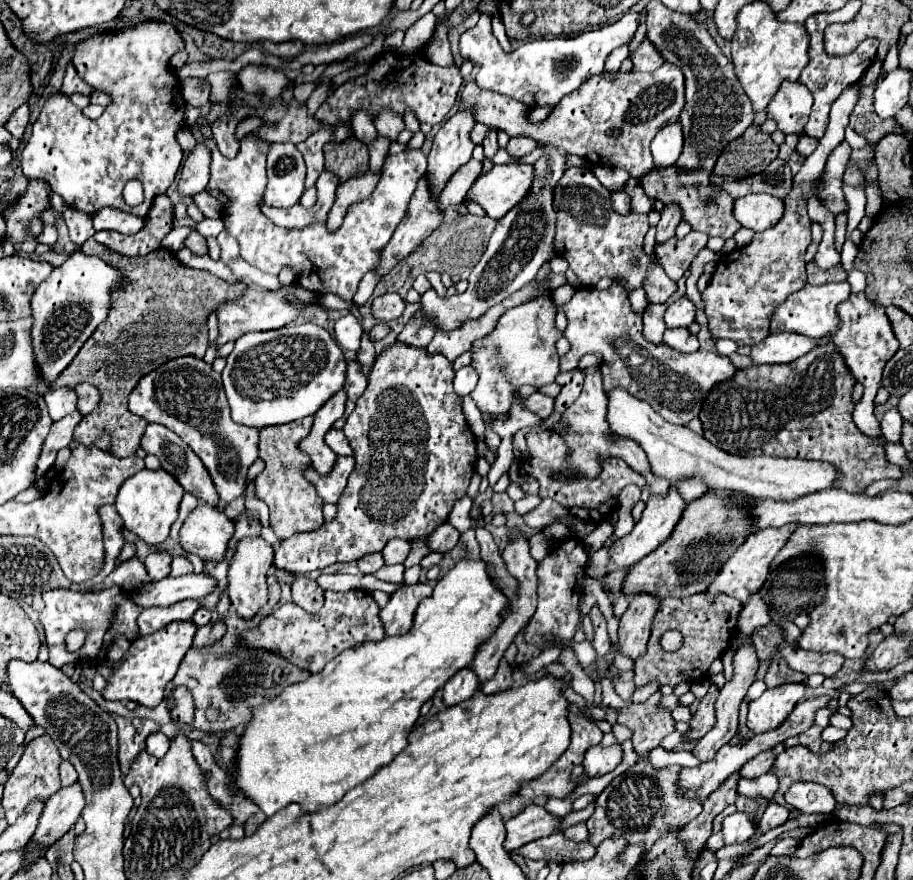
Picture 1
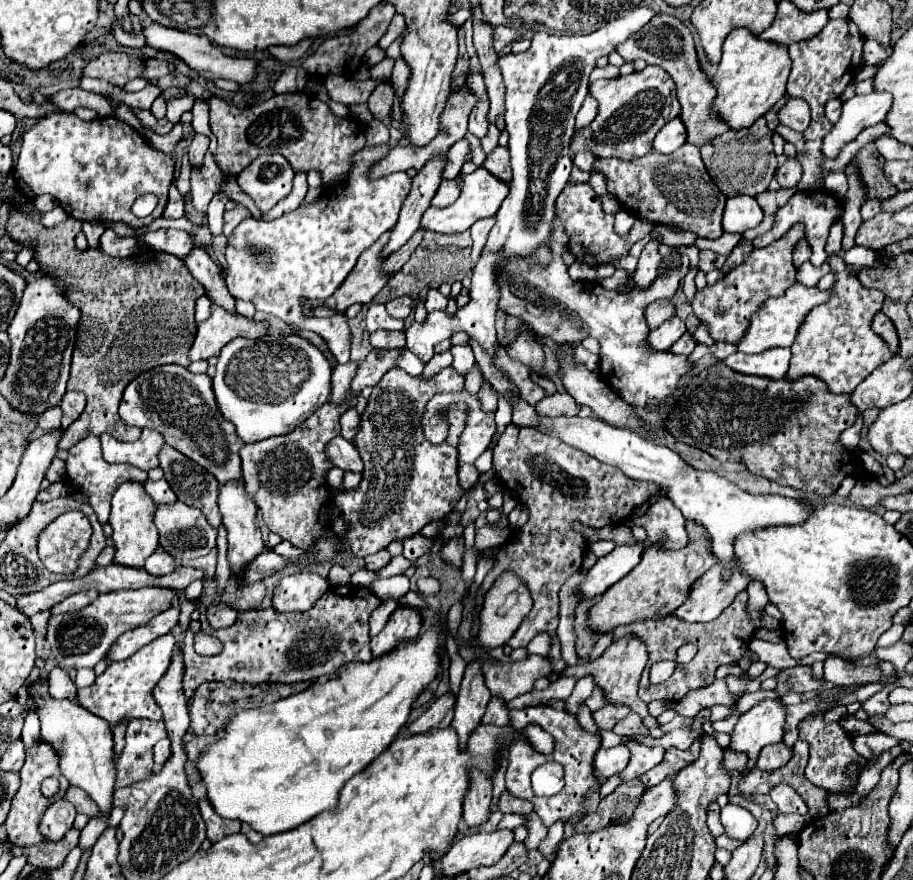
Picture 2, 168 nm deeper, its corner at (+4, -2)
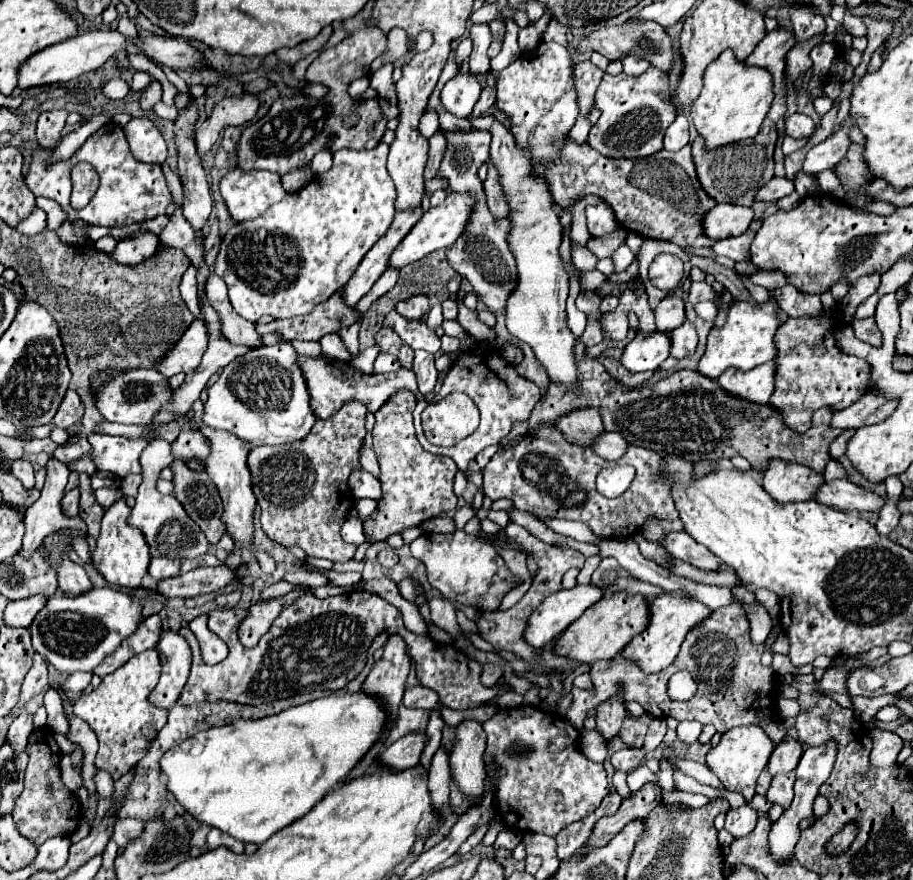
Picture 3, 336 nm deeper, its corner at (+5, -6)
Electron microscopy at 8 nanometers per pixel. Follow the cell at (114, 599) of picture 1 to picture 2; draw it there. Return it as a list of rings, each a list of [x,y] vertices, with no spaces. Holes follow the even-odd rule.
[[[88,589],[88,591],[84,591],[84,593],[70,595],[68,599],[64,599],[62,603],[58,603],[58,605],[54,605],[54,607],[50,609],[50,617],[62,615],[62,613],[70,613],[70,611],[80,611],[80,609],[84,609],[86,605],[90,605],[92,601],[96,601],[96,597],[98,597],[98,591],[96,591],[96,589]]]

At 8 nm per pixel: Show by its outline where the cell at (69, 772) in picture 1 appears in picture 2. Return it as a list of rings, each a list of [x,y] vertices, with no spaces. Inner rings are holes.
[[[70,785],[70,787],[66,789],[64,799],[68,799],[68,801],[76,807],[78,813],[84,813],[84,815],[88,815],[88,817],[92,817],[92,815],[98,811],[98,809],[96,809],[96,803],[94,803],[80,787],[76,787],[76,785]]]

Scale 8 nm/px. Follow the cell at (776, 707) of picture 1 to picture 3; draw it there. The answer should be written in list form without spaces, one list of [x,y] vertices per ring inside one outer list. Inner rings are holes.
[[[755,725],[735,727],[719,739],[717,747],[709,749],[707,767],[719,777],[721,785],[727,791],[739,791],[745,797],[745,801],[749,803],[755,797],[757,777],[767,767],[767,761],[769,761],[771,753],[773,753],[773,745],[771,745],[771,739],[763,733],[763,729],[759,729]]]

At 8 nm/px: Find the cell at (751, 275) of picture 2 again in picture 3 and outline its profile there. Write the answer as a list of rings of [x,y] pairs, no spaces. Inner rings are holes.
[[[693,283],[691,285],[691,293],[689,293],[689,303],[697,305],[699,301],[713,301],[715,299],[715,293],[711,291],[711,285],[709,283]]]

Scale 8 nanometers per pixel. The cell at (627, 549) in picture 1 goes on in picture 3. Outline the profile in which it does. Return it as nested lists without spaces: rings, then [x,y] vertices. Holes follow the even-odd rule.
[[[577,585],[569,591],[557,591],[547,597],[529,617],[527,627],[523,631],[523,639],[535,649],[545,647],[553,641],[561,631],[567,629],[591,603],[603,597],[601,587]]]

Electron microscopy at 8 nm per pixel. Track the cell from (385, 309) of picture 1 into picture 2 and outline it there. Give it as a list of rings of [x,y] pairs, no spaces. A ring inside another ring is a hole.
[[[404,295],[400,299],[392,299],[386,303],[386,311],[396,319],[406,319],[410,315],[412,307],[414,307],[414,299],[408,295]]]

